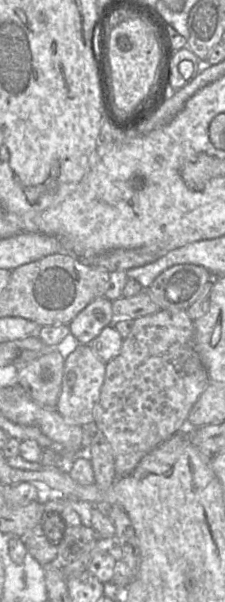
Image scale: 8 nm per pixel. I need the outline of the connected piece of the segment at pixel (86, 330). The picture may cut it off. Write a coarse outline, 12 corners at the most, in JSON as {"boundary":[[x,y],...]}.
{"boundary":[[94,299],[68,324],[88,345],[114,322],[112,301]]}

